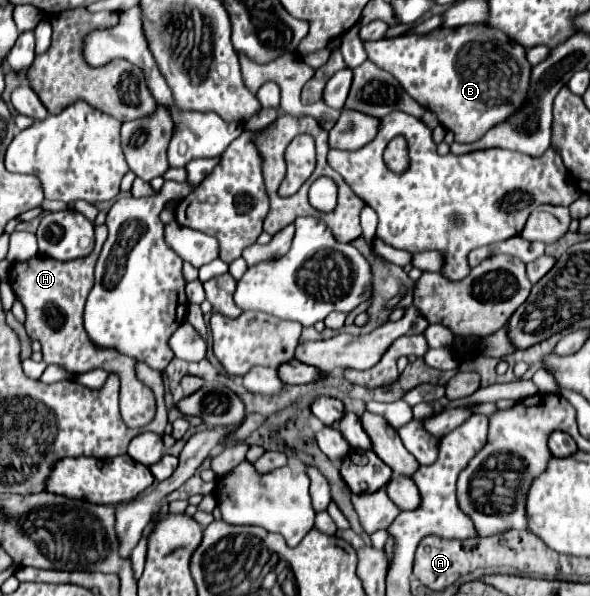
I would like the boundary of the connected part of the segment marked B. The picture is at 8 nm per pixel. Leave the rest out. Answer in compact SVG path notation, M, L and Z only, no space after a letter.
M487 25L439 27L429 33L409 33L401 37L369 41L363 45L375 65L389 71L419 105L437 113L439 123L453 131L457 143L473 143L481 139L495 123L513 115L513 109L523 105L529 89L531 65L525 57L525 49L519 47L519 43L511 43L503 31L491 31Z

